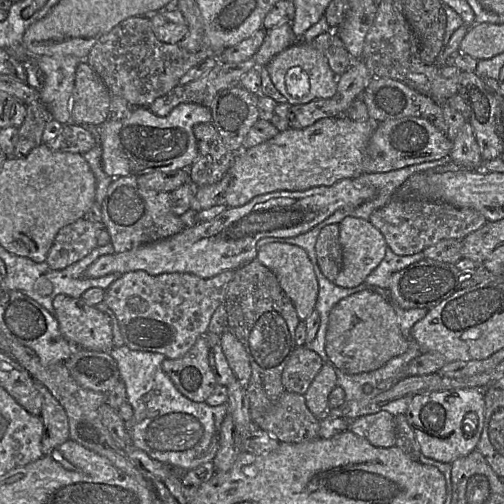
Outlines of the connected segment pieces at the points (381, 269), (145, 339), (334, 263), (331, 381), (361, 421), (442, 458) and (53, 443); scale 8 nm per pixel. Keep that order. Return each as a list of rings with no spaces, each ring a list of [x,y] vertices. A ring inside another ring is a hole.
[[[387,247],[385,257],[367,276],[365,282],[371,286],[389,289],[391,279],[396,273],[423,259],[425,258],[422,252],[400,256]]]
[[[141,270],[131,271],[122,274],[105,290],[102,302],[115,314],[124,345],[128,348],[160,353],[166,359],[178,359],[194,346],[199,337],[206,334],[212,315],[218,306],[224,303],[229,283],[233,277],[234,270],[222,271],[212,278],[201,278],[190,273],[149,275]]]
[[[339,225],[325,226],[315,244],[316,261],[321,273],[334,282],[343,264],[342,247],[339,240]]]
[[[330,361],[324,362],[304,395],[308,409],[318,419],[326,417],[329,409],[329,395],[336,386],[335,367]]]
[[[387,411],[361,416],[350,422],[349,430],[368,440],[373,446],[396,446],[395,417]]]
[[[459,388],[446,391],[416,394],[412,397],[408,406],[406,418],[411,425],[416,441],[420,446],[421,453],[426,457],[443,463],[452,463],[455,460],[467,456],[477,449],[483,429],[485,413],[484,390],[478,388]],[[469,412],[474,412],[478,418],[477,428],[474,434],[467,436],[463,430],[463,420]]]
[[[37,382],[37,388],[42,396],[40,417],[44,428],[41,446],[43,454],[47,454],[69,439],[68,416],[46,386]]]

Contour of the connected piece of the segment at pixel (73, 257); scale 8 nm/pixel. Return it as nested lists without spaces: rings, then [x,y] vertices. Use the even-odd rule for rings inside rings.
[[[80,218],[57,233],[46,263],[52,270],[62,270],[81,260],[98,247],[97,236],[103,224]]]

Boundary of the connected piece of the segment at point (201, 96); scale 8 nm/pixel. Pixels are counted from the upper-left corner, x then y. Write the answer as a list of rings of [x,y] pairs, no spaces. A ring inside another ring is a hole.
[[[253,59],[240,63],[218,63],[197,80],[177,85],[156,99],[149,109],[153,114],[165,117],[181,103],[194,103],[209,108],[218,92],[240,86],[241,78],[253,68],[256,68]]]

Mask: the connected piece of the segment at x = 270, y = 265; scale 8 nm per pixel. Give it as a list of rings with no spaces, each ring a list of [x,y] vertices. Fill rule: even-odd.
[[[272,242],[257,250],[256,260],[275,274],[281,288],[294,304],[298,318],[304,321],[315,309],[319,291],[313,266],[305,250],[292,244]]]

